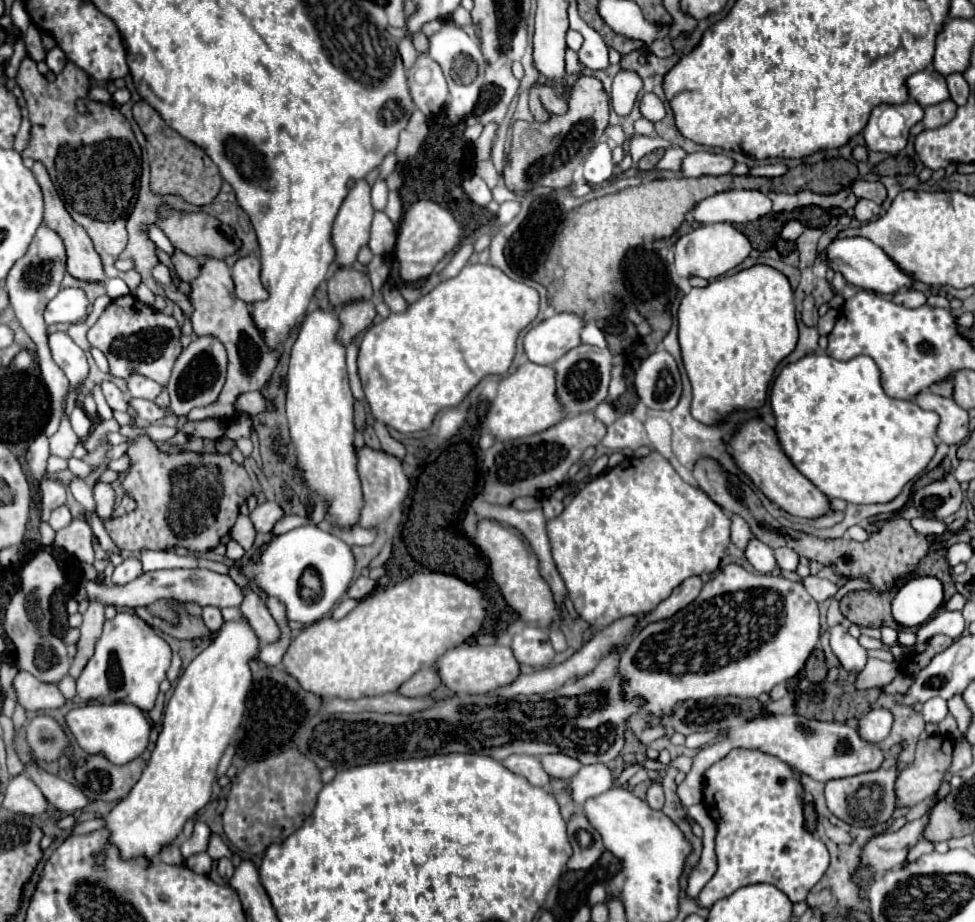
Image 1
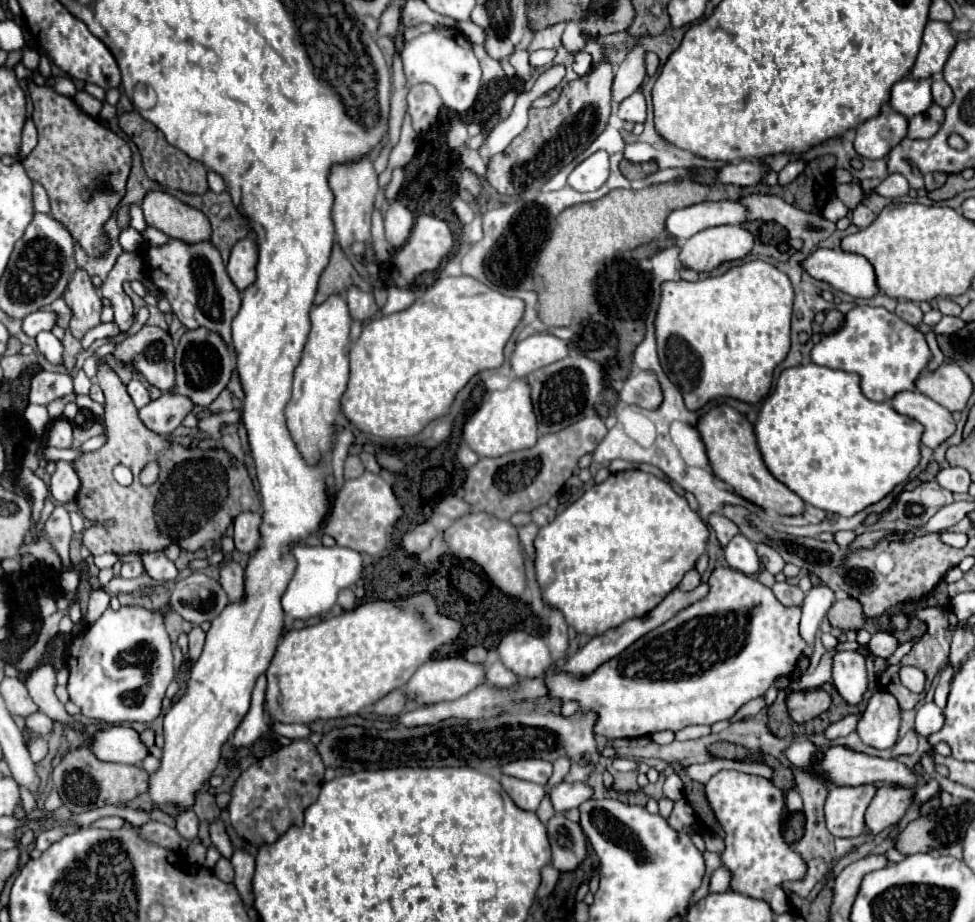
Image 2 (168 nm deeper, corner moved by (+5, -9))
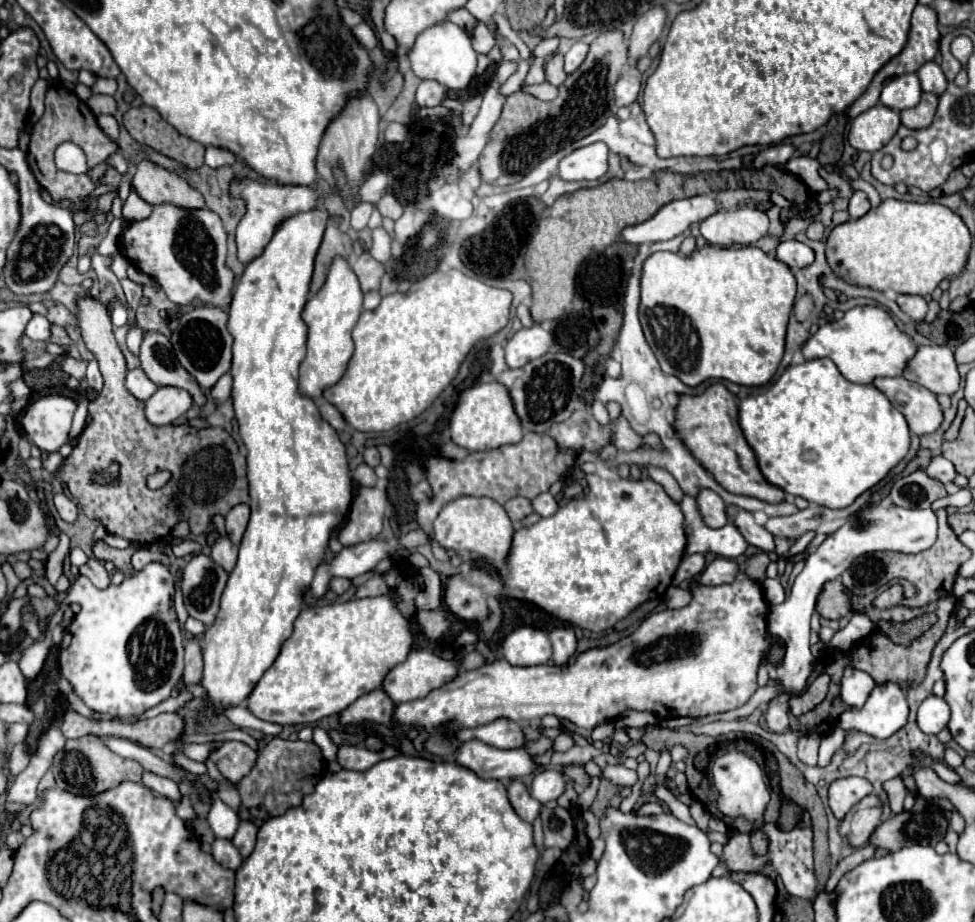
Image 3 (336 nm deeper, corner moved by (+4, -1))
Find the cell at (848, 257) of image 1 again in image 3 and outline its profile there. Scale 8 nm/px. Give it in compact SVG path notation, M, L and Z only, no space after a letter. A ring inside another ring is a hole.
M783 241L779 247L777 247L777 255L775 255L779 261L787 263L791 269L801 269L801 267L807 267L809 263L813 263L815 255L813 255L813 249L807 247L805 243L799 243L799 241Z

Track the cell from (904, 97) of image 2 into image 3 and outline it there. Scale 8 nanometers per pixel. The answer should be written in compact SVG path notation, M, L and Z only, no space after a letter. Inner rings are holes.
M905 73L885 83L881 91L881 103L895 111L903 111L903 109L915 107L921 101L921 95L923 91L921 91L921 81L917 79L917 75Z

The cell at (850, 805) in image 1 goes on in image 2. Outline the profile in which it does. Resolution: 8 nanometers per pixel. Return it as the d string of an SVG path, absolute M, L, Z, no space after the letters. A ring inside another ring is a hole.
M874 785L832 787L826 799L826 825L836 837L858 837L866 831L864 811L876 793Z

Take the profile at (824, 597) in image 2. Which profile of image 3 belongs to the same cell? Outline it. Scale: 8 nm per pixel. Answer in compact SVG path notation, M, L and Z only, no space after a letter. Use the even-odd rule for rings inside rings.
M869 505L863 507L859 513L851 515L847 519L847 523L843 527L839 527L835 533L831 533L819 547L815 553L811 553L805 561L805 569L797 575L789 597L781 603L781 605L771 605L769 607L769 631L773 635L777 635L783 643L785 643L785 659L781 663L783 667L783 677L781 677L781 691L783 693L801 693L811 671L813 671L813 663L815 657L811 653L811 643L809 643L809 635L811 635L811 615L815 613L815 605L817 605L817 597L823 591L823 585L827 581L833 581L837 577L841 577L841 573L851 565L851 561L859 555L865 553L873 553L873 551L901 551L901 553L919 553L929 549L937 539L937 515L933 509L903 509L903 507L881 507L881 505Z

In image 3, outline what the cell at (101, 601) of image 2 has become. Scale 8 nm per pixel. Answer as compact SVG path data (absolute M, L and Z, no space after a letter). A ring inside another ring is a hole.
M89 559L89 561L79 569L79 573L81 573L81 575L87 575L89 581L91 581L97 589L105 589L105 587L109 587L109 583L111 583L111 579L109 579L103 563L97 561L97 559Z

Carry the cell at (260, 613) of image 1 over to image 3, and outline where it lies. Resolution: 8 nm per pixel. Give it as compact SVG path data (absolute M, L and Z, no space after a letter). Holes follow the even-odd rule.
M221 537L221 539L211 547L211 559L213 559L217 565L225 567L227 573L233 571L235 563L237 563L237 553L239 553L239 547L233 545L227 537Z

